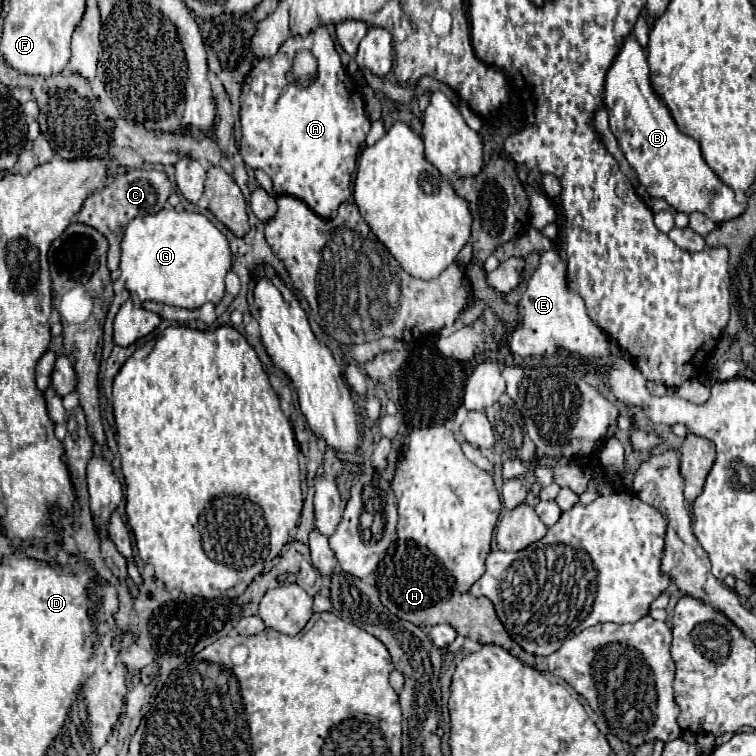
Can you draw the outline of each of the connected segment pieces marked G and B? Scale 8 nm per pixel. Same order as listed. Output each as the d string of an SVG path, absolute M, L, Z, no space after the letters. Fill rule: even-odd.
M163 208L157 214L149 214L143 218L137 216L127 224L125 236L121 242L119 268L121 268L121 278L125 280L127 290L135 292L141 302L155 300L155 302L179 306L179 308L201 308L205 302L217 304L223 298L225 274L231 268L231 252L229 252L227 238L203 214Z
M629 36L613 60L605 80L605 102L609 126L627 162L637 172L639 182L653 198L663 198L677 212L703 212L715 222L727 222L745 212L745 206L735 200L735 194L703 160L699 142L679 132L667 104L651 88L647 54L639 42Z

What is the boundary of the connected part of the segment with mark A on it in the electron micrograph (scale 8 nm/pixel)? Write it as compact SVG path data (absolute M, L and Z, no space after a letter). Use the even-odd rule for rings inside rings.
M319 26L317 30L313 30L313 32L307 34L307 36L289 38L289 40L279 48L279 52L277 52L273 58L263 58L263 60L259 60L259 62L255 64L255 68L251 70L251 74L247 76L247 80L245 80L245 84L243 84L243 90L241 90L241 128L243 128L243 138L241 138L241 144L239 144L239 152L241 152L243 160L245 160L245 164L247 164L249 168L253 168L253 170L255 170L255 168L261 168L263 172L267 172L267 174L271 176L271 180L273 180L273 190L275 190L277 196L281 196L281 194L295 196L295 198L307 202L307 206L309 206L315 214L319 214L321 218L335 218L335 216L337 216L339 204L345 202L345 200L351 196L351 192L353 192L353 188L351 188L351 174L355 172L355 166L357 166L357 152L359 152L361 146L365 144L365 136L367 136L367 132L369 132L369 126L371 126L371 122L369 122L369 118L367 118L367 114L365 114L365 102L363 102L361 90L359 90L359 86L355 84L355 80L349 78L349 74L343 70L341 58L339 58L339 54L335 52L333 38L329 36L329 32L327 32L325 26ZM299 50L309 50L309 52L317 58L317 62L319 62L319 68L317 68L315 76L309 78L307 84L299 84L297 78L295 78L293 72L291 72L293 58L295 58L295 54L297 54Z

